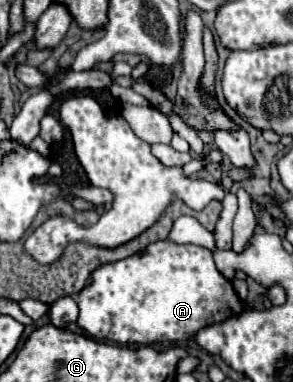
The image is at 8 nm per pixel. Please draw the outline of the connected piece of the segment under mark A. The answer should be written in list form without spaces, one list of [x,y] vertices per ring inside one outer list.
[[[174,241],[152,243],[144,255],[132,255],[128,259],[100,265],[88,285],[76,295],[80,309],[78,327],[94,339],[114,341],[122,345],[150,345],[162,341],[192,341],[204,327],[222,323],[234,315],[250,311],[252,307],[238,297],[232,283],[216,269],[214,257],[206,247],[200,245],[178,245]]]

